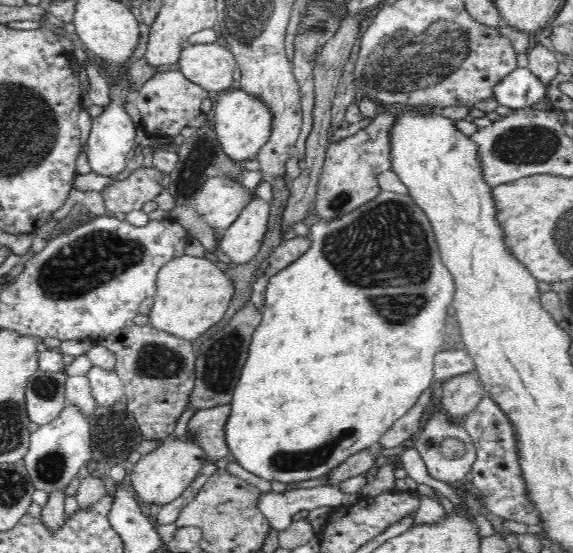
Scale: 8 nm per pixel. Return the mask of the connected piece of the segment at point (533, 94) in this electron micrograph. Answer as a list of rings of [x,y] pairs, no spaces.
[[[514,67],[491,86],[491,97],[506,108],[524,108],[540,102],[546,92],[528,67]]]

